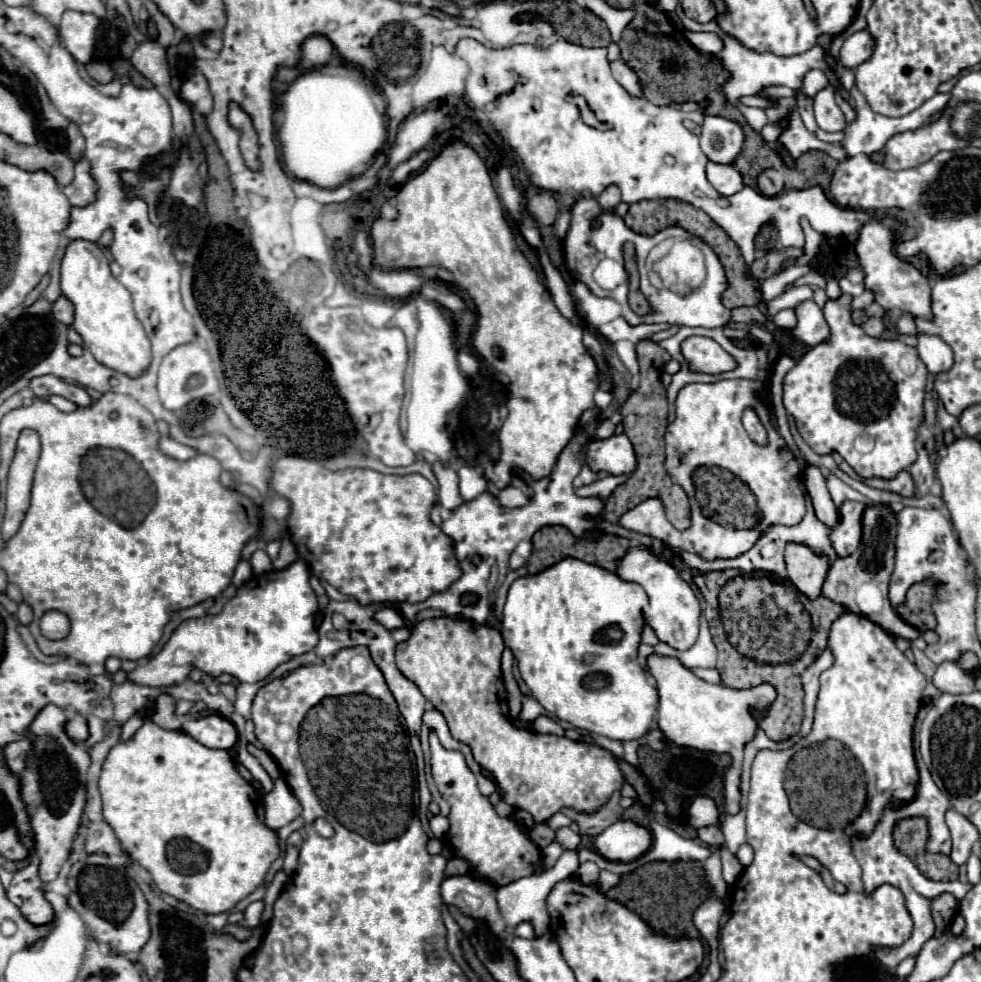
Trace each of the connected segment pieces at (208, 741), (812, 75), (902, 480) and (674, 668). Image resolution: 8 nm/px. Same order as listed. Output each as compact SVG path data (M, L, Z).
M222 715L190 719L182 725L182 731L212 749L230 749L236 743L234 725L228 719L224 719Z
M810 69L806 75L804 75L804 81L802 81L802 91L806 97L814 99L816 93L820 89L824 89L828 85L828 77L824 75L824 71L820 69Z
M902 471L898 477L890 479L890 481L884 481L884 479L866 479L864 483L870 485L870 487L876 487L876 489L882 489L882 491L890 491L890 493L902 495L902 497L912 497L914 495L914 481L912 481L908 471Z
M650 655L646 663L656 679L660 695L656 723L664 737L676 745L692 747L698 751L730 753L736 763L740 763L744 745L752 741L758 727L758 721L752 717L750 709L768 709L776 699L776 689L770 683L742 691L730 689L726 685L712 685L698 679L690 669L672 657Z

